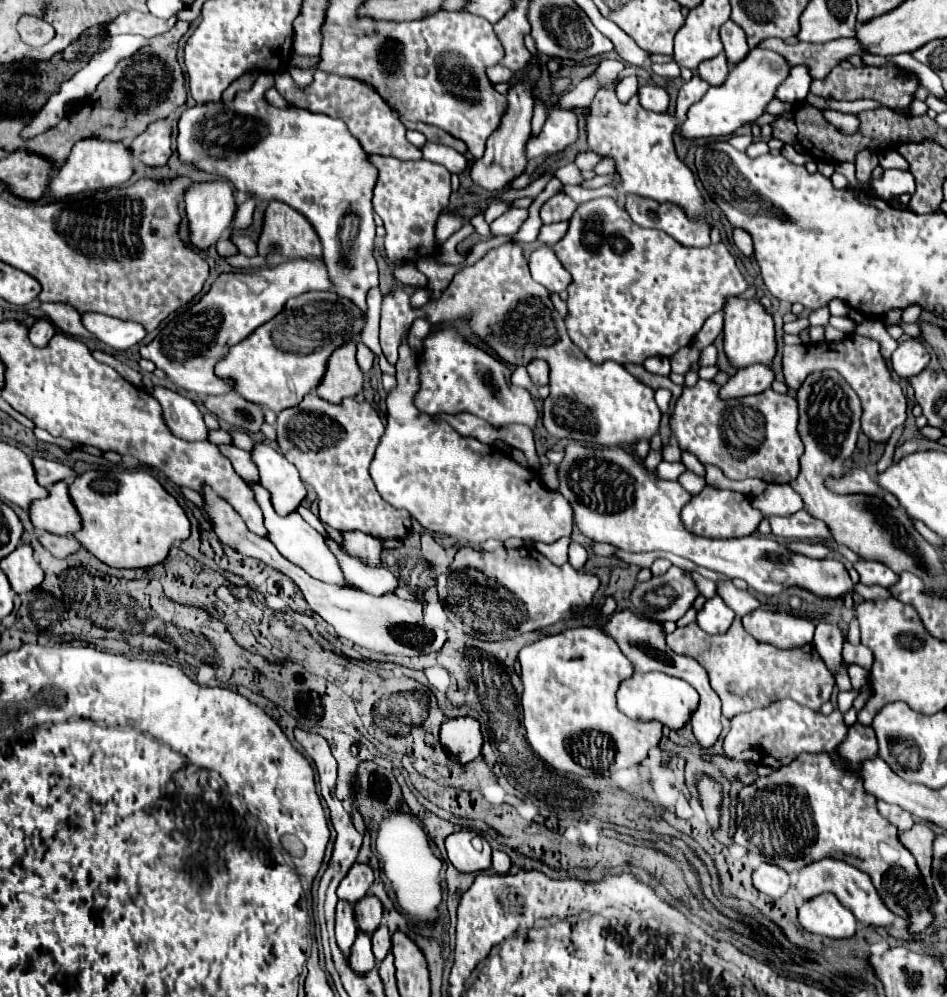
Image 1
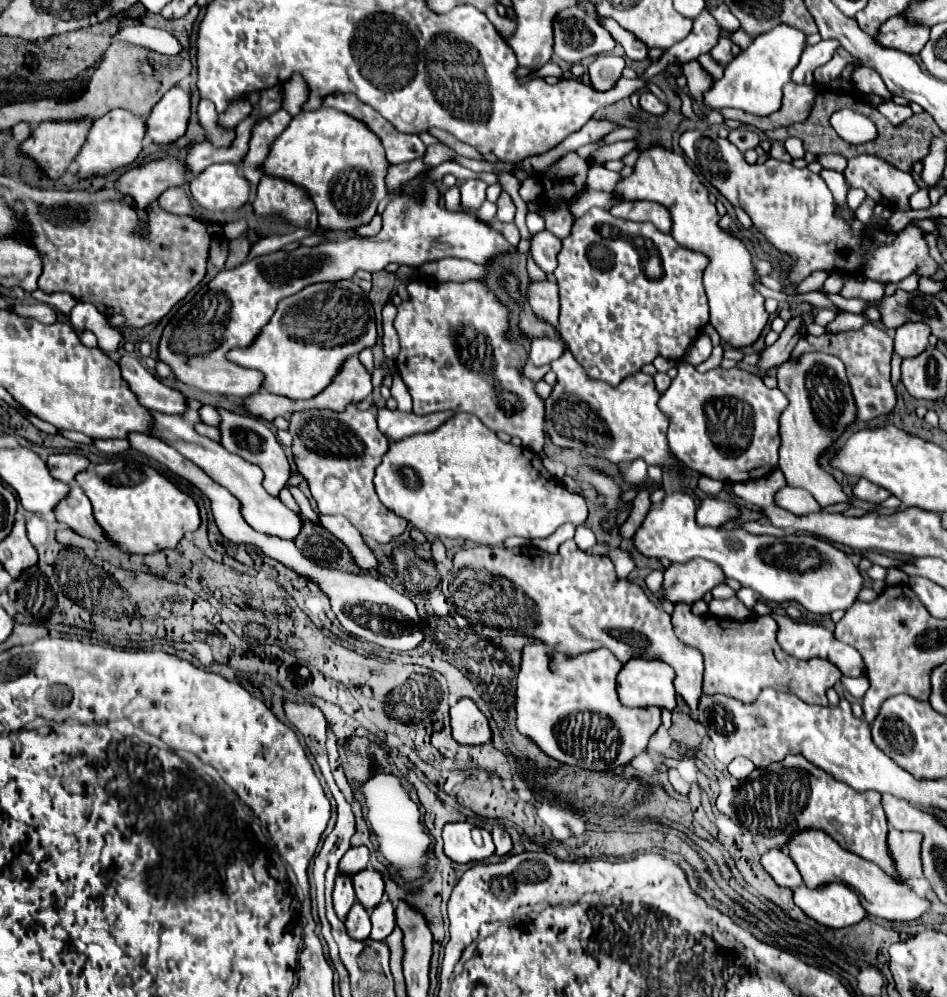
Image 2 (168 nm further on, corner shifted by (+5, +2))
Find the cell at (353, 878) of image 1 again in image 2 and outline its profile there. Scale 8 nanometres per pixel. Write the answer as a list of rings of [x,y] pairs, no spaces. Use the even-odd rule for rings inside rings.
[[[364,845],[350,847],[344,853],[344,857],[340,859],[340,871],[348,871],[350,875],[354,875],[356,871],[362,871],[364,867],[368,867],[368,859],[370,859],[368,847],[364,847]]]

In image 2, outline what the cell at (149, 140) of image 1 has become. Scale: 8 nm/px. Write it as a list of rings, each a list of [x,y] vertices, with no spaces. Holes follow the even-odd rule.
[[[172,87],[152,109],[146,127],[156,143],[170,143],[184,135],[190,119],[192,93],[182,87]]]

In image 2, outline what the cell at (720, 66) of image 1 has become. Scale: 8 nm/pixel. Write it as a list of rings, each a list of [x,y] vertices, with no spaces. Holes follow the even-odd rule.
[[[720,37],[718,39],[718,43],[716,43],[716,47],[710,51],[712,53],[712,57],[718,61],[718,63],[730,63],[738,53],[740,53],[742,49],[732,41],[732,39],[728,39],[728,37]]]

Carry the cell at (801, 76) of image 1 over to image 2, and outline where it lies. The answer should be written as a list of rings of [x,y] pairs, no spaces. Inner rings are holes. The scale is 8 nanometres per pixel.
[[[828,39],[828,41],[820,41],[818,45],[808,45],[804,49],[804,55],[796,71],[792,73],[792,81],[794,83],[814,83],[814,77],[812,77],[814,69],[828,63],[828,59],[832,59],[840,47],[842,45],[838,39]]]

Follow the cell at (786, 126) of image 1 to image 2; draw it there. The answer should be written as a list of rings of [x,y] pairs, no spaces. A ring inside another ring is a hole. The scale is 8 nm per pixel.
[[[788,83],[788,87],[784,87],[784,103],[780,111],[772,115],[758,117],[758,115],[748,115],[746,111],[740,111],[740,109],[720,109],[720,113],[724,119],[734,119],[744,125],[752,125],[760,131],[766,131],[766,129],[788,127],[788,125],[806,121],[814,107],[814,97],[816,97],[814,85]]]

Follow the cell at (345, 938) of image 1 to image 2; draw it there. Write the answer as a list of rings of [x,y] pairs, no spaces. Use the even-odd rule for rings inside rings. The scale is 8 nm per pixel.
[[[340,873],[334,885],[334,909],[342,921],[344,921],[344,915],[348,915],[354,901],[356,901],[356,893],[352,887],[352,877],[346,873]]]

